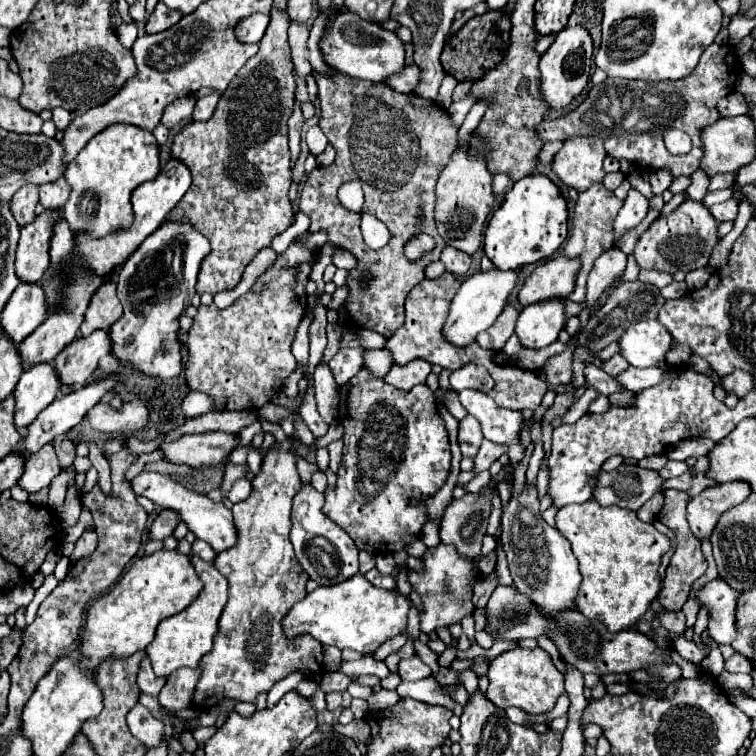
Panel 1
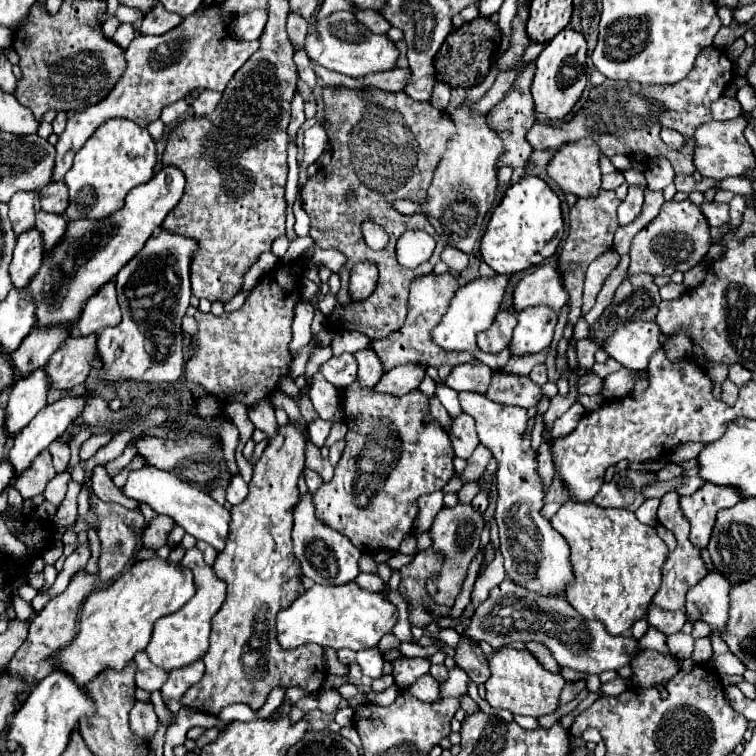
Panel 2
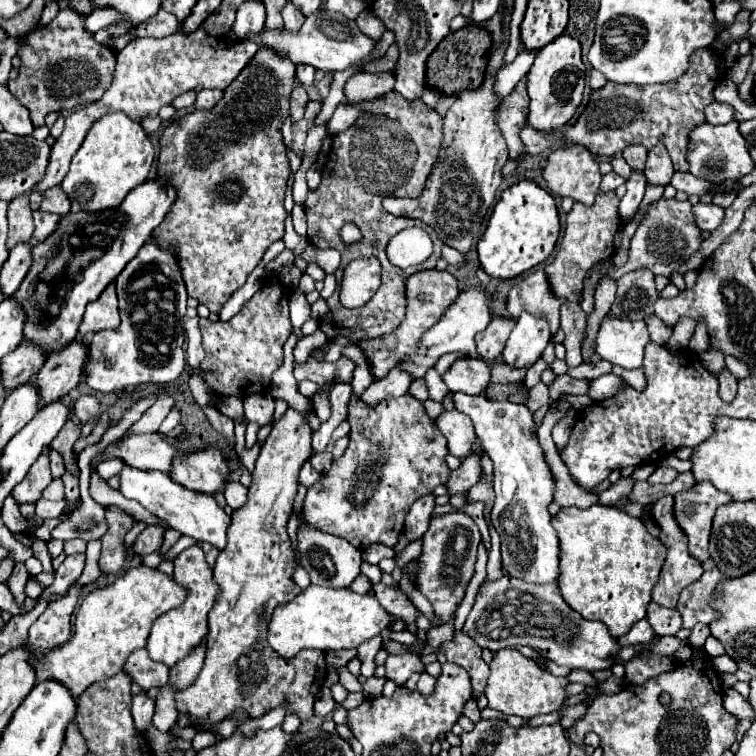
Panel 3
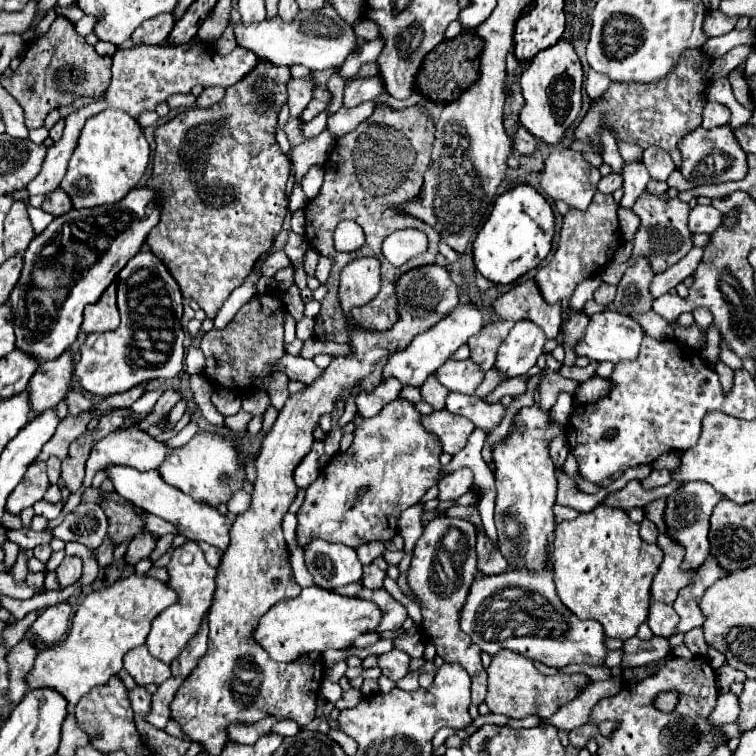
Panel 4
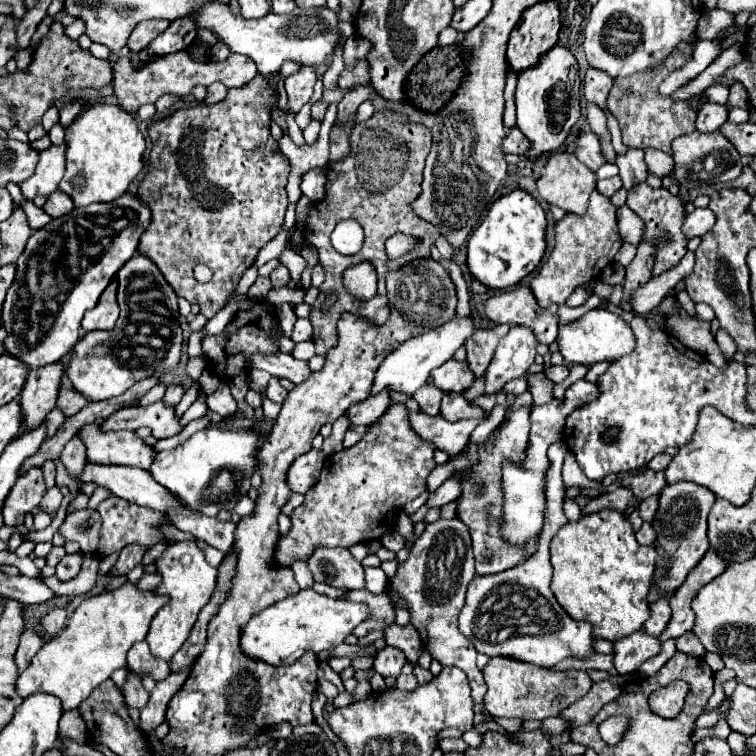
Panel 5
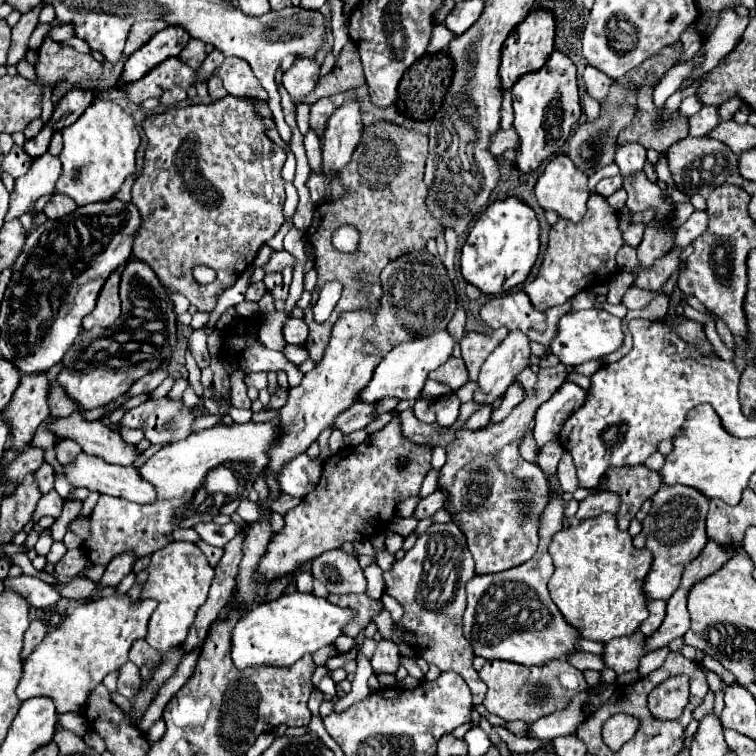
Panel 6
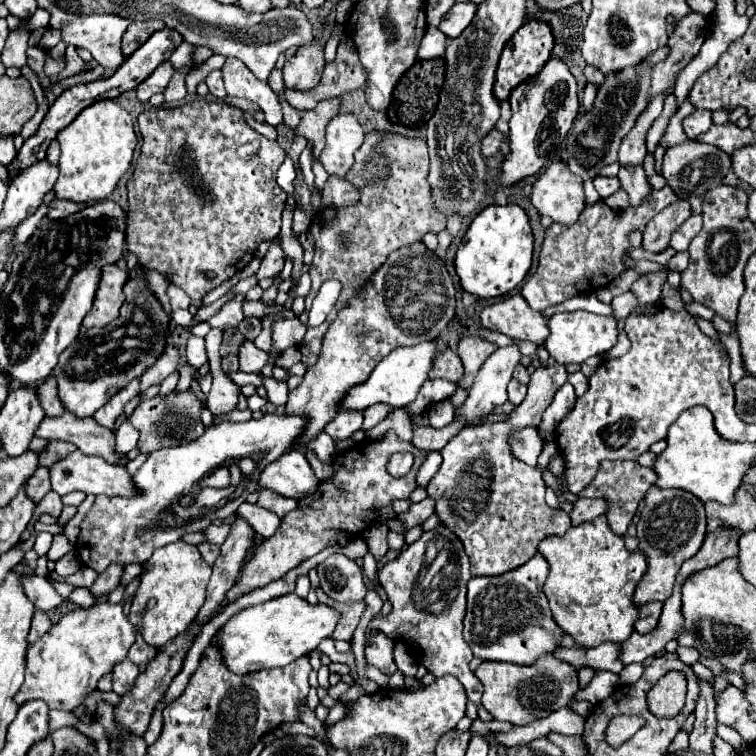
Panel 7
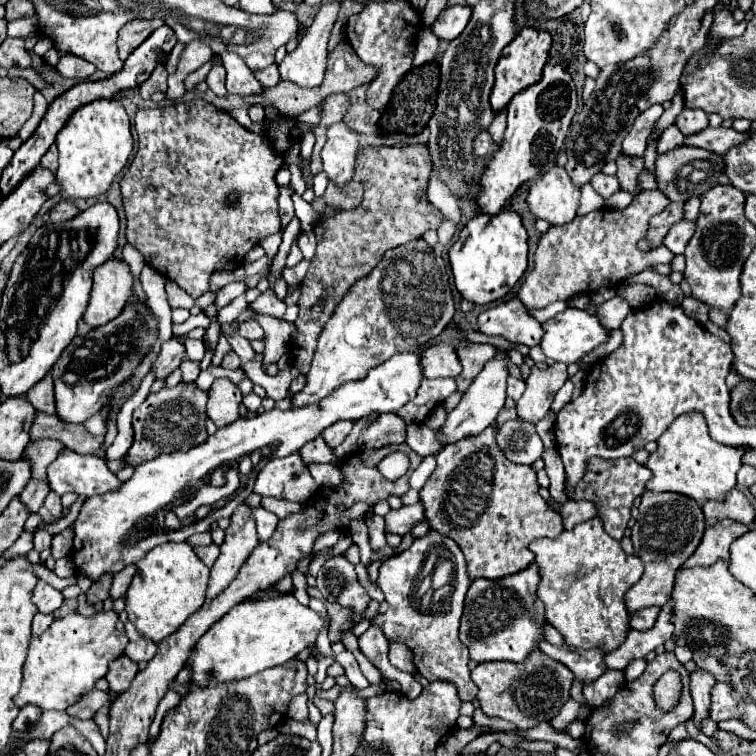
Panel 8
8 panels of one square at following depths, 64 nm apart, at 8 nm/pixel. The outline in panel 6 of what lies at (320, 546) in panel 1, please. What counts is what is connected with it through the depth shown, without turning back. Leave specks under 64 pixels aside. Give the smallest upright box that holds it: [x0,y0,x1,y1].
[312,548,366,594]

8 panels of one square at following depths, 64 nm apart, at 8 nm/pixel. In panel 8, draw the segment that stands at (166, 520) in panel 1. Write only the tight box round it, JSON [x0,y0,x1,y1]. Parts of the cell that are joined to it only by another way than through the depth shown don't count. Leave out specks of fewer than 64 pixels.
[86,576,112,606]

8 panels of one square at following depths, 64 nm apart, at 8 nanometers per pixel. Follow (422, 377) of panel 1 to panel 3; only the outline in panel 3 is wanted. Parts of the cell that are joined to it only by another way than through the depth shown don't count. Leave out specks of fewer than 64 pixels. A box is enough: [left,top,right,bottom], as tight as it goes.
[360,368,412,408]

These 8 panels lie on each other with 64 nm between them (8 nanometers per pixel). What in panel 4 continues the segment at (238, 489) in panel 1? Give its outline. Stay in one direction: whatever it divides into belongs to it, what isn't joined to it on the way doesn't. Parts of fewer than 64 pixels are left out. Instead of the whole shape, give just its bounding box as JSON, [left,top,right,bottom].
[228,490,250,514]

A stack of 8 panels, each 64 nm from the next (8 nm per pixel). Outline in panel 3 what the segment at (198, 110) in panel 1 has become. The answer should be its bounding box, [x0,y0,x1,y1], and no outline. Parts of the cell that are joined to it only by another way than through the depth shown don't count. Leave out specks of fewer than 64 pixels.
[194,90,222,110]

